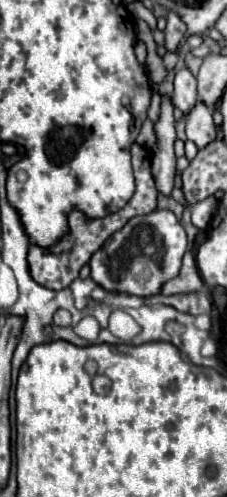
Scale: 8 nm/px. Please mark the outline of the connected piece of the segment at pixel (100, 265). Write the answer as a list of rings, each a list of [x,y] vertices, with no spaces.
[[[155,210],[145,216],[135,216],[131,218],[119,232],[115,232],[89,260],[91,266],[91,278],[107,292],[113,294],[131,294],[131,296],[141,296],[141,298],[151,298],[161,292],[161,284],[165,280],[173,280],[177,272],[181,270],[181,260],[187,250],[187,234],[175,214],[171,210]]]

